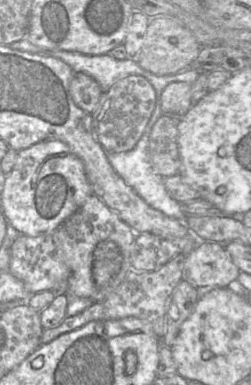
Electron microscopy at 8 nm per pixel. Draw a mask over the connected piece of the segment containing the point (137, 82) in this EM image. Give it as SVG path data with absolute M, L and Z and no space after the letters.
M141 75L124 77L104 91L91 113L94 136L106 152L121 153L134 148L155 107L155 90Z

